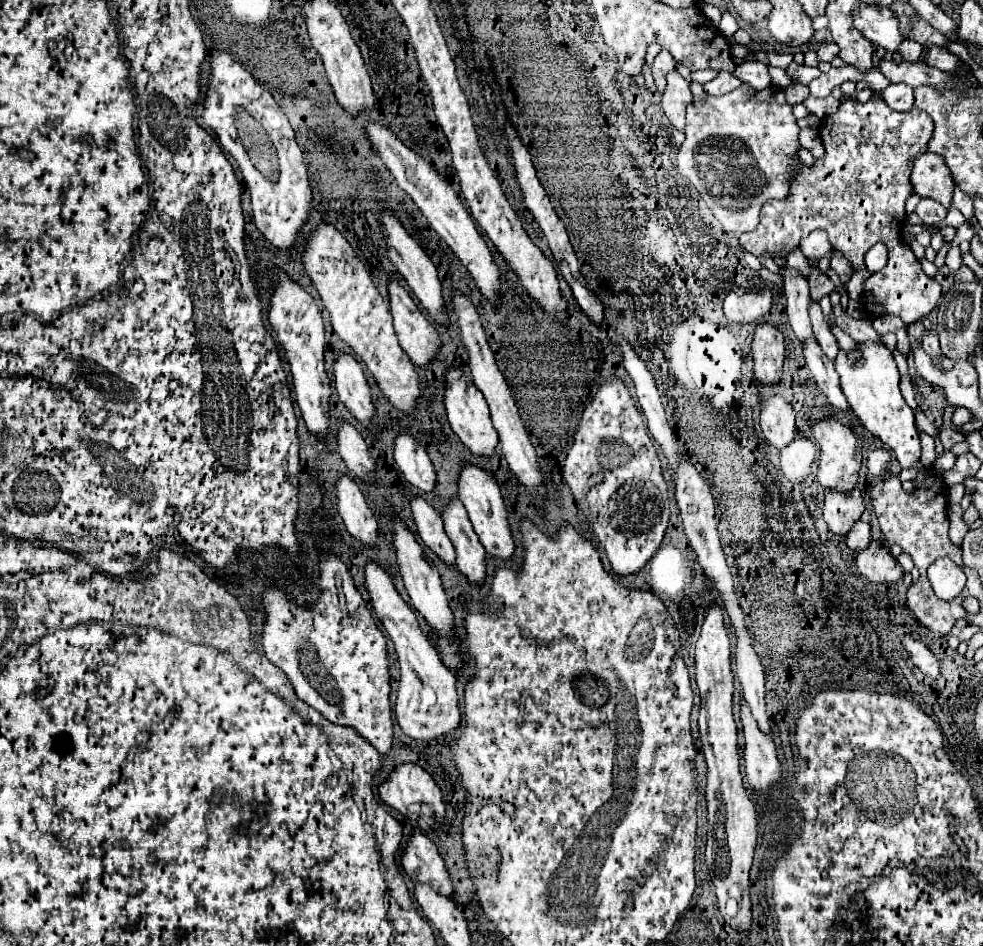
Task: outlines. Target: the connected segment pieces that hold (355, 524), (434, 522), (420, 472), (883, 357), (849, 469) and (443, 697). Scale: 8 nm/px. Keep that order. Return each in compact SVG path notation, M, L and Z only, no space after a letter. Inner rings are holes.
M342 474L334 482L334 494L338 514L342 516L348 532L362 544L374 546L378 538L378 522L370 512L358 484L348 474Z
M416 496L410 502L412 506L412 516L416 520L418 526L418 536L422 538L422 542L434 550L446 564L454 564L454 546L448 538L448 534L444 532L444 524L440 514L422 498Z
M400 432L394 438L394 462L404 474L404 478L422 492L430 492L434 488L436 474L432 462L424 446L420 446L418 440L412 438L410 434Z
M864 342L864 344L858 344L856 348L862 350L862 358L866 360L866 364L862 368L852 368L852 362L846 358L844 350L838 352L838 358L834 362L836 372L840 374L842 392L846 394L846 398L848 398L854 414L860 418L860 422L872 434L876 434L884 442L884 446L894 450L896 460L900 462L902 468L918 466L922 446L920 446L920 438L918 438L918 430L916 430L916 418L914 418L914 410L902 398L902 392L898 386L900 374L898 374L898 368L896 368L896 362L892 358L890 350L876 342Z
M822 418L816 420L816 424L812 424L812 440L818 446L820 458L818 458L818 482L824 488L834 488L840 492L848 492L854 488L854 484L858 482L858 470L862 466L862 446L858 442L858 438L854 436L854 432L832 418Z
M368 560L364 566L364 584L370 594L372 608L386 628L388 636L394 642L398 660L400 660L400 686L396 700L396 720L402 732L416 740L434 740L460 724L458 694L454 674L442 666L438 650L422 634L414 610L398 594L392 576L374 560ZM424 690L430 690L430 696L424 696Z

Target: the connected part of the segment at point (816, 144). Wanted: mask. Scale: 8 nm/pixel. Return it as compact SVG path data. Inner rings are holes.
M802 128L800 130L800 144L804 148L808 148L814 158L818 158L818 156L824 154L824 146L822 146L820 134L816 130L812 130L812 128Z

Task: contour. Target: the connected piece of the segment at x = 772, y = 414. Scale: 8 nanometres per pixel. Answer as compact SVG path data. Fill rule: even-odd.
M772 396L762 404L760 412L760 426L766 436L766 440L776 446L778 450L786 448L790 440L796 436L796 424L794 424L794 410L782 396Z

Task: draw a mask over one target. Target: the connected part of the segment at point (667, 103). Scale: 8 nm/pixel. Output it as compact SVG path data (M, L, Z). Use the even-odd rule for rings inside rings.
M674 70L666 76L668 84L666 90L662 94L662 108L666 118L670 120L670 124L684 132L686 126L686 110L692 104L692 92L690 92L690 84Z

